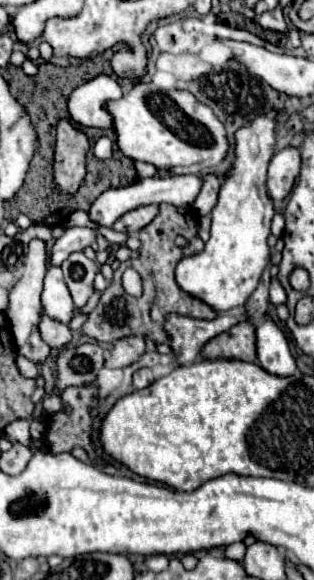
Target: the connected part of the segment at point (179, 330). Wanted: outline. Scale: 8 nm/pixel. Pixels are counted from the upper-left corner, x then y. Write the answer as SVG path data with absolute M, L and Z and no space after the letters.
M243 310L237 316L219 314L213 320L195 320L195 318L187 318L187 316L179 316L179 314L169 314L165 332L167 332L167 336L171 340L171 348L177 356L175 366L195 362L195 358L199 356L199 352L211 338L229 330L231 326L239 324L245 318L249 318L247 310Z

